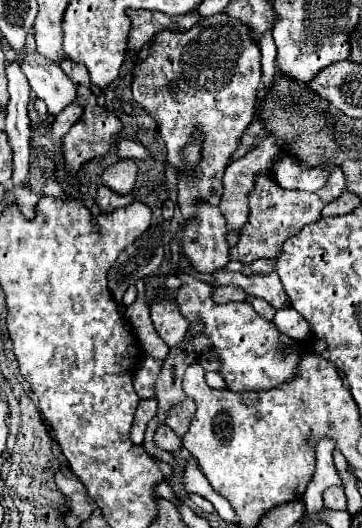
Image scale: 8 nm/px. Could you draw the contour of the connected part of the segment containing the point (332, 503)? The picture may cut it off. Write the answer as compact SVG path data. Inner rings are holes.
M328 487L322 493L322 499L324 499L324 507L328 509L346 509L346 495L342 487Z

